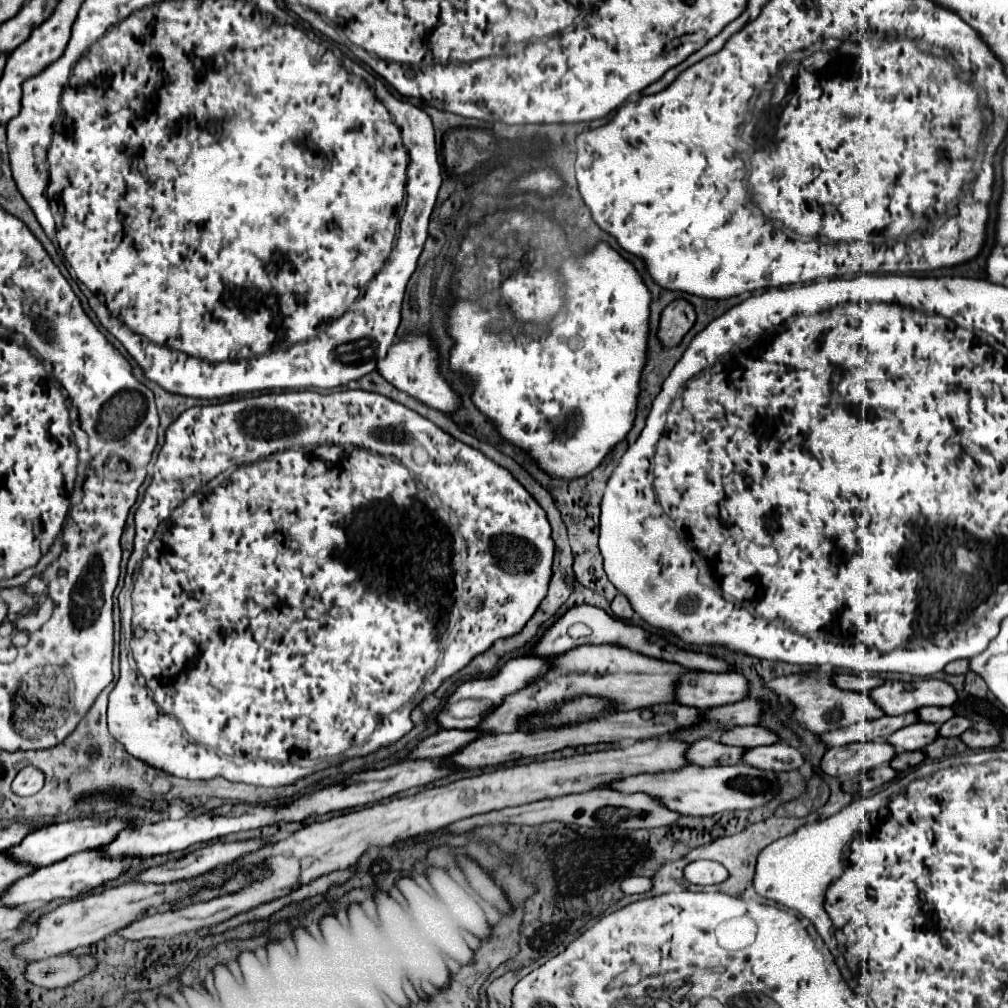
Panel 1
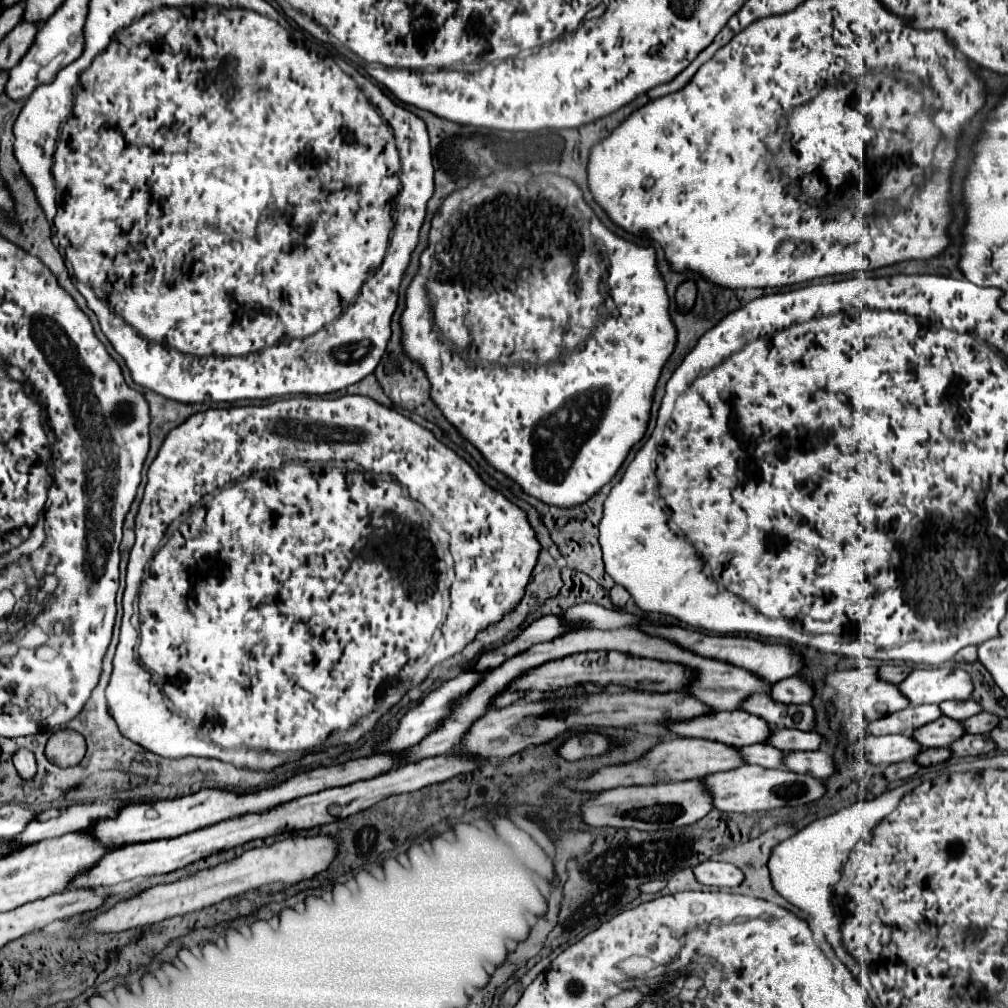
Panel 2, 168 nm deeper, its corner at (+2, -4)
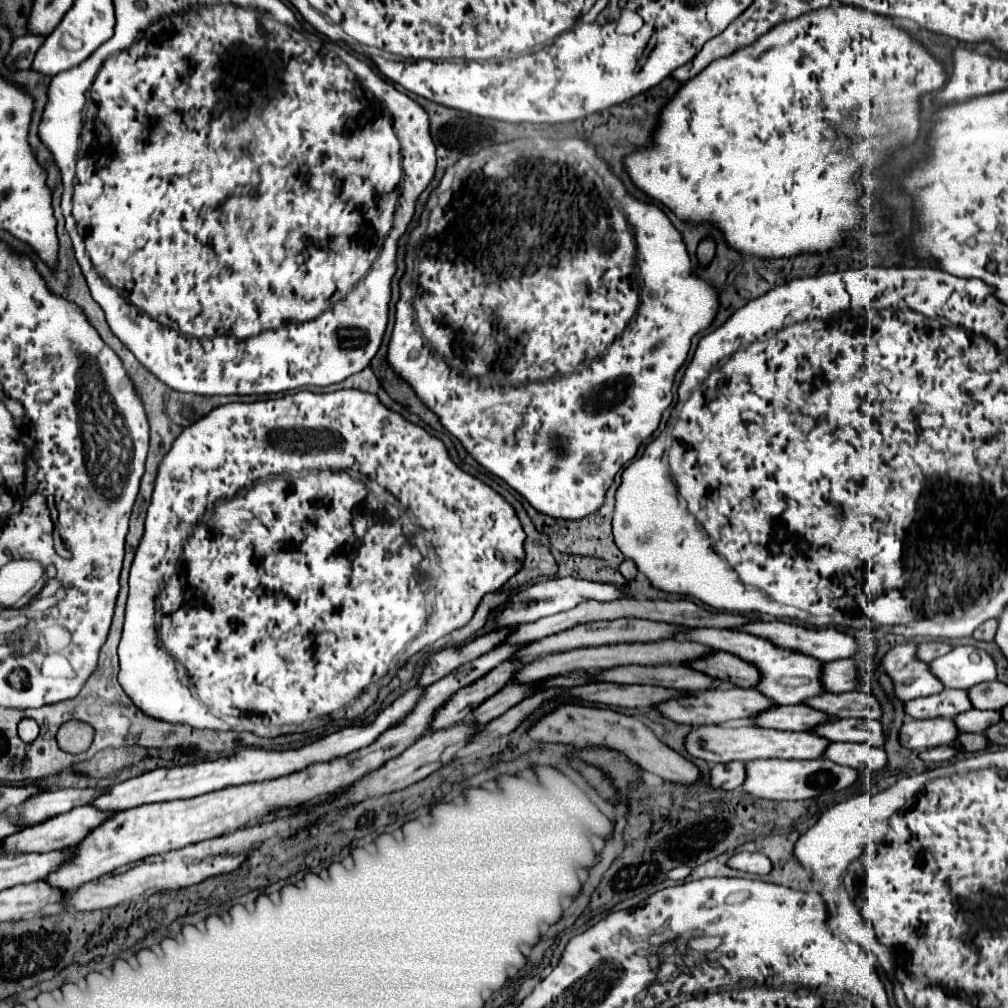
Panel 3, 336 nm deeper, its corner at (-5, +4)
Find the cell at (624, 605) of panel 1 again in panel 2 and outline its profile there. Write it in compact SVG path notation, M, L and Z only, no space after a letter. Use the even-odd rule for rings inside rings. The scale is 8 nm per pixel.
M614 585L614 587L612 587L612 591L610 591L610 601L614 603L614 607L624 609L624 605L626 605L628 599L630 599L630 593L628 593L624 587L620 587L620 585Z

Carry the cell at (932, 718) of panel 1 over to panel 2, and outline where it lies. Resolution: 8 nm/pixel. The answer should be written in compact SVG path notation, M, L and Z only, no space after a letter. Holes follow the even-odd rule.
M968 699L968 701L944 701L938 707L940 707L944 717L950 717L954 721L964 721L966 717L972 717L972 715L982 711L982 709L978 709L978 703L974 699Z

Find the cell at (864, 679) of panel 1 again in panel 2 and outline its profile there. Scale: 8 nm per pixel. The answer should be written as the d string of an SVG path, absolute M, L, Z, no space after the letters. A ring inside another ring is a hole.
M882 665L882 667L878 667L878 679L894 683L894 685L902 683L908 673L910 673L908 665Z

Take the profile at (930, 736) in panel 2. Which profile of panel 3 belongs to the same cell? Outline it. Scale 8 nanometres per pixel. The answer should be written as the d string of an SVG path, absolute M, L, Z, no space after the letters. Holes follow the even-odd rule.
M971 709L965 711L961 715L955 717L955 723L959 727L959 731L963 733L983 733L985 729L989 729L991 725L999 723L1003 717L999 711L979 711L979 709Z

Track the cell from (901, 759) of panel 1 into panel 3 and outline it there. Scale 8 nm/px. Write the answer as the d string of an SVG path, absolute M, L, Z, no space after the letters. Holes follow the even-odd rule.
M961 733L957 737L957 741L963 751L983 751L989 747L989 739L985 737L985 733L979 733L979 735L977 733Z

